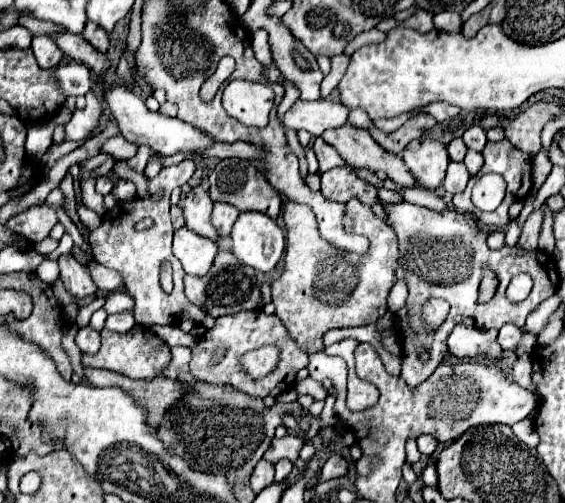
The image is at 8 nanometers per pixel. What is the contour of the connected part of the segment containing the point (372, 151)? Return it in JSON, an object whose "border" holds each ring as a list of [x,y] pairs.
{"border":[[[352,125],[324,131],[322,139],[332,145],[348,165],[368,167],[370,171],[384,171],[394,183],[402,187],[416,187],[416,179],[398,155],[384,153],[380,145],[372,139],[366,129],[356,129]]]}

